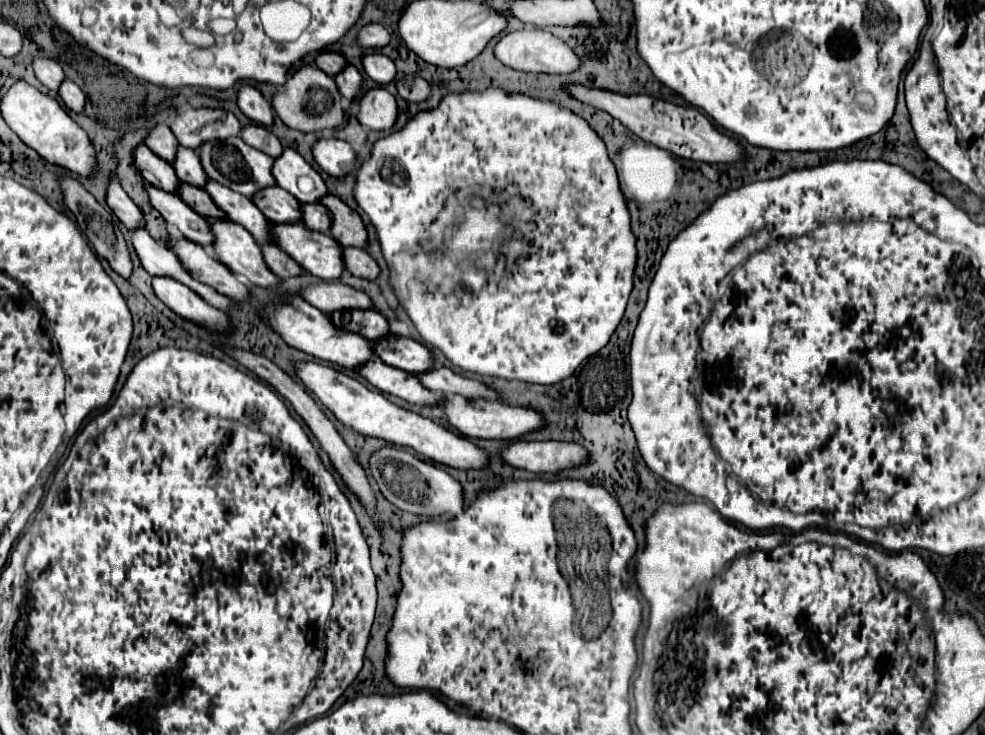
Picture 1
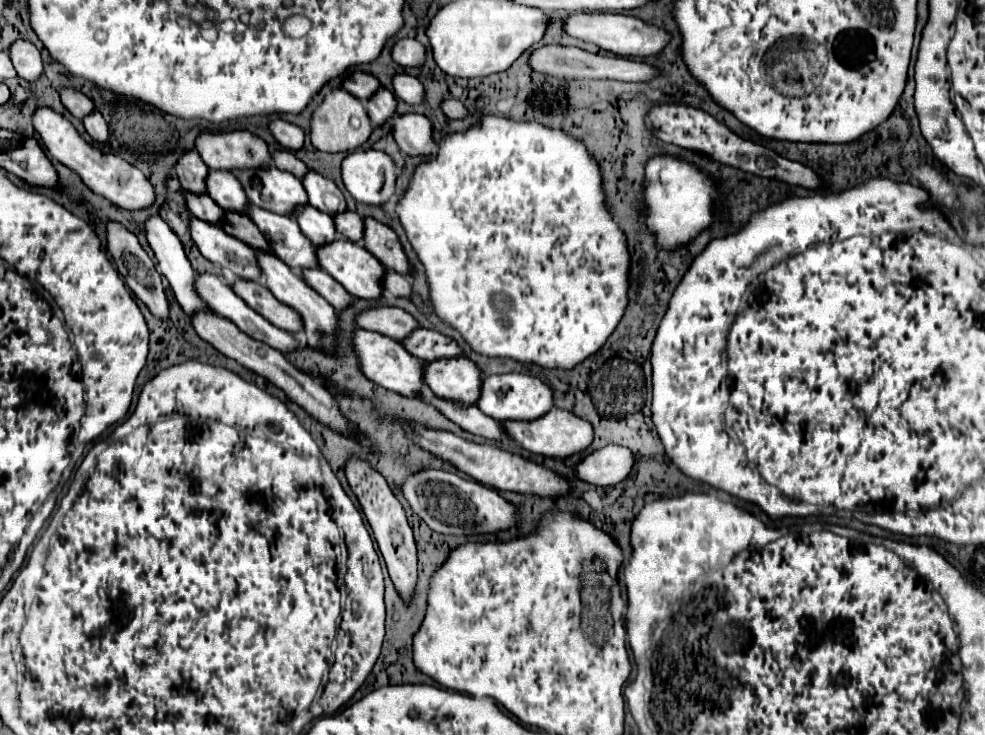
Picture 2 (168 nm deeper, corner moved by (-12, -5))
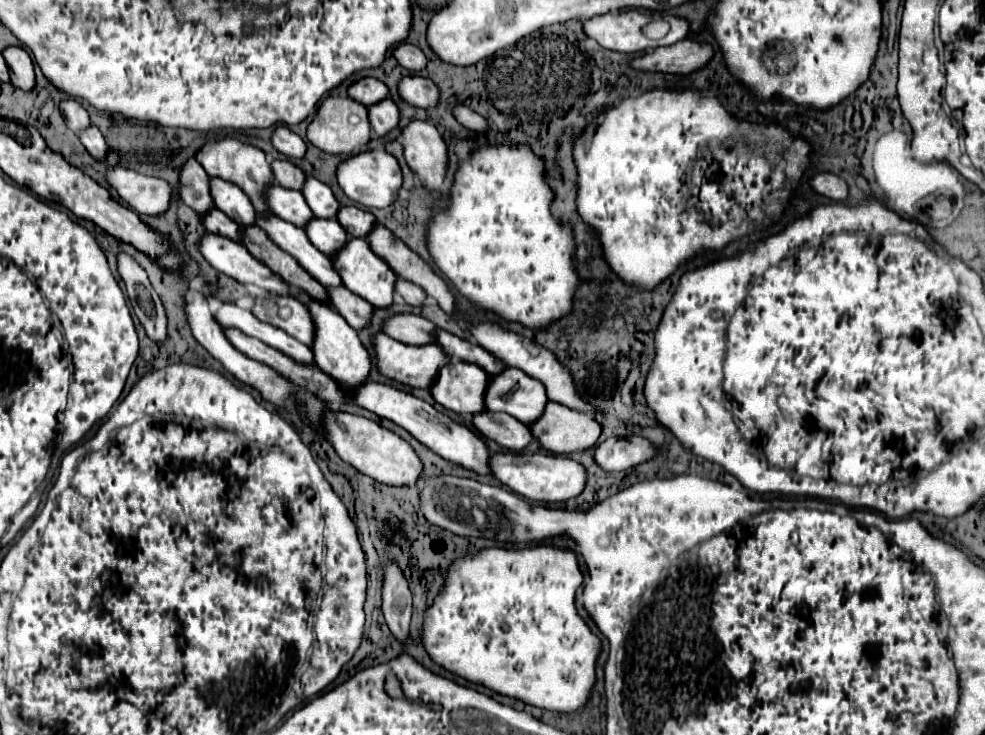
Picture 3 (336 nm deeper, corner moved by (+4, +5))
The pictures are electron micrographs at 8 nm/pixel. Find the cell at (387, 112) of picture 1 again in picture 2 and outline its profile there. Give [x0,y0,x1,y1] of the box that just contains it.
[392,114,434,156]

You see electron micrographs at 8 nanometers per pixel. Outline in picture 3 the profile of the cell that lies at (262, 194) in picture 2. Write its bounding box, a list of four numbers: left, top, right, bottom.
[268,184,314,228]

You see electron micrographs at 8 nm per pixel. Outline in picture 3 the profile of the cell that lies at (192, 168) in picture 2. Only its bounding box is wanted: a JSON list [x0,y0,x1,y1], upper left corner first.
[178,158,214,216]

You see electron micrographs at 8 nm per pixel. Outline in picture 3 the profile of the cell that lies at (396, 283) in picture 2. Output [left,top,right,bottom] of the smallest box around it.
[396,278,426,306]

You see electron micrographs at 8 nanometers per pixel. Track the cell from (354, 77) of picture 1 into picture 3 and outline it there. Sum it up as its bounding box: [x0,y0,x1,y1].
[368,100,400,138]

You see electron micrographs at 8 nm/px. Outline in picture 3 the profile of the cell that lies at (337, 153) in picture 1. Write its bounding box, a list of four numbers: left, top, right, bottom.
[338,150,402,208]

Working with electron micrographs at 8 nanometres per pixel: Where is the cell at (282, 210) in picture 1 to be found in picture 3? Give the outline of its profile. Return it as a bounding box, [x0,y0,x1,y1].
[306,218,348,258]

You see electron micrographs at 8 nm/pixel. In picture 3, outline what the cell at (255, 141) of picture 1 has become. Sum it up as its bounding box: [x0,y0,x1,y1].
[272,160,306,190]

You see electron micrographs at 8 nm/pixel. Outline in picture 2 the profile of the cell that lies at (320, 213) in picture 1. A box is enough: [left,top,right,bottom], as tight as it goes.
[334,212,364,242]

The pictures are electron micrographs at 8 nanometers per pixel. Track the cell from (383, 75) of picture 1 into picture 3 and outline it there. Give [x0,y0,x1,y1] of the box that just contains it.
[398,76,440,110]

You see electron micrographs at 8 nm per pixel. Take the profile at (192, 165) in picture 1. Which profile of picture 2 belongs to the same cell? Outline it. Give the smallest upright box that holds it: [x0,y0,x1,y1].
[208,170,248,212]

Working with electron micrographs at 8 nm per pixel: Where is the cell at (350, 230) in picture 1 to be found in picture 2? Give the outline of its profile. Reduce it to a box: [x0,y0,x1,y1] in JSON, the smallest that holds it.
[364,216,408,274]

